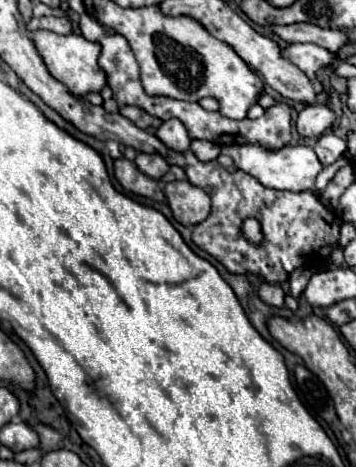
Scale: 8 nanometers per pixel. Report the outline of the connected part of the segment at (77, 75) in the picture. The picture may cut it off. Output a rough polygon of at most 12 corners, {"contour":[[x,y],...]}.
{"contour":[[36,31],[50,75],[82,97],[106,75],[100,45],[82,35]]}

